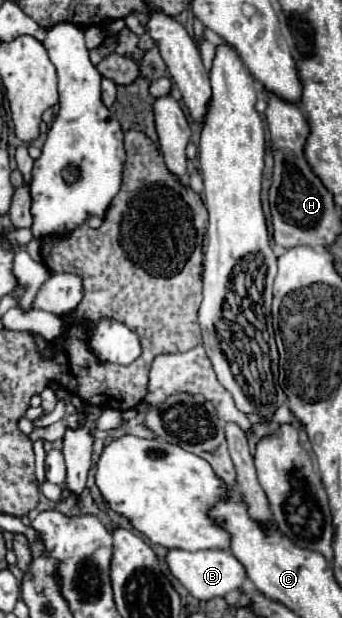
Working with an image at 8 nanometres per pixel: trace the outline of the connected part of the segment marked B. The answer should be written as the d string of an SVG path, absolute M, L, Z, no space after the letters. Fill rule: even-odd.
M170 549L168 551L168 567L172 575L196 597L196 599L212 599L224 597L230 591L240 591L246 581L244 565L232 555L232 551L224 549L208 549L208 551L182 551Z

